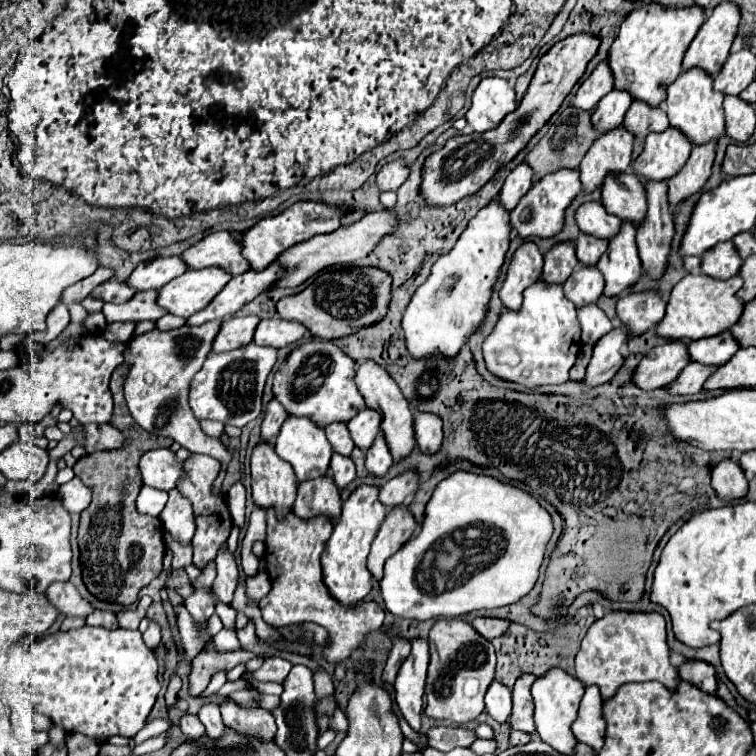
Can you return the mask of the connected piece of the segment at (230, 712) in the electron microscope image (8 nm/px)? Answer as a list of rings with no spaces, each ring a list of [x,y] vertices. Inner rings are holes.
[[[229,700],[221,704],[221,714],[223,714],[223,722],[227,728],[233,728],[241,734],[247,734],[259,740],[275,738],[277,726],[275,726],[273,715],[268,710],[262,708],[247,710]]]

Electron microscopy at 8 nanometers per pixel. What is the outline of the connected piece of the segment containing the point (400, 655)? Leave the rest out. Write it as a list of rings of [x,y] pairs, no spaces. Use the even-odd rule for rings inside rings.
[[[397,638],[397,640],[393,642],[393,648],[391,648],[391,652],[389,652],[389,660],[387,660],[385,670],[383,670],[383,684],[393,684],[393,680],[395,680],[395,676],[397,676],[401,664],[403,664],[405,658],[409,656],[409,650],[411,650],[411,644],[409,644],[409,642],[405,642],[405,640],[401,640],[401,638]]]

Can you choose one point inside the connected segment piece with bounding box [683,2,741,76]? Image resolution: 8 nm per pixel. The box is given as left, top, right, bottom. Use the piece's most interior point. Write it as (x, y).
(709, 50)

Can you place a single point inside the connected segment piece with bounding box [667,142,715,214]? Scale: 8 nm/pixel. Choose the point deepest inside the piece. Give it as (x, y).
(692, 178)

